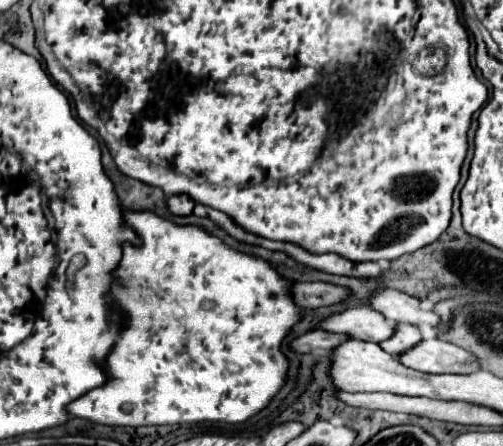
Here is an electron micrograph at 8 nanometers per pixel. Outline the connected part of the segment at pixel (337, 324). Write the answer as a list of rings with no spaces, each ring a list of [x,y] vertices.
[[[351,308],[341,314],[335,314],[327,318],[319,328],[329,332],[345,332],[355,340],[367,340],[367,342],[383,342],[389,340],[395,332],[397,322],[385,318],[381,312],[375,312],[373,308]]]

